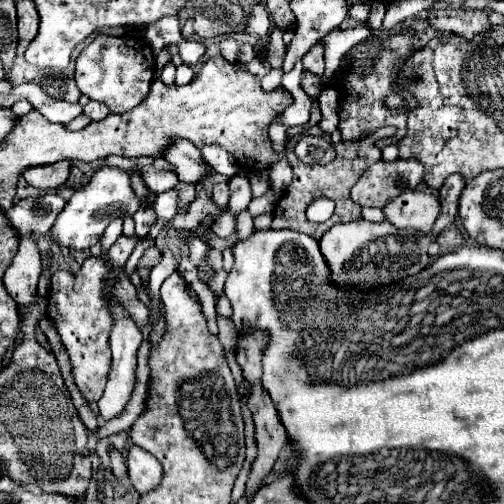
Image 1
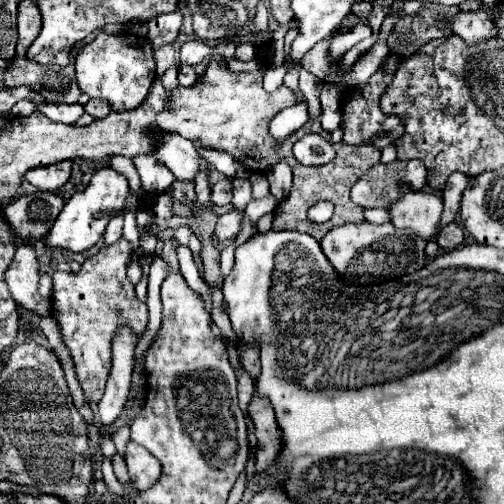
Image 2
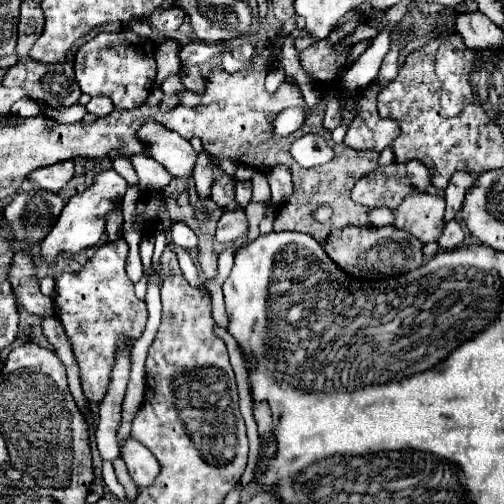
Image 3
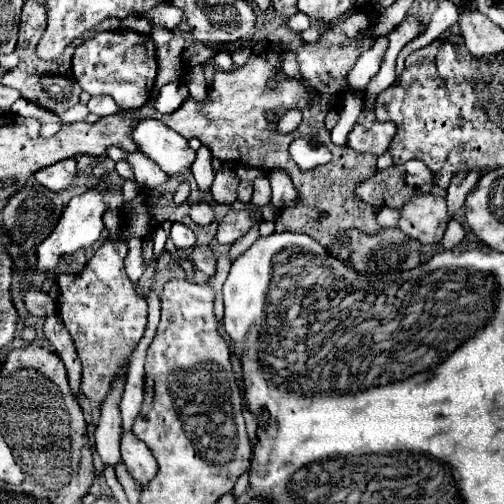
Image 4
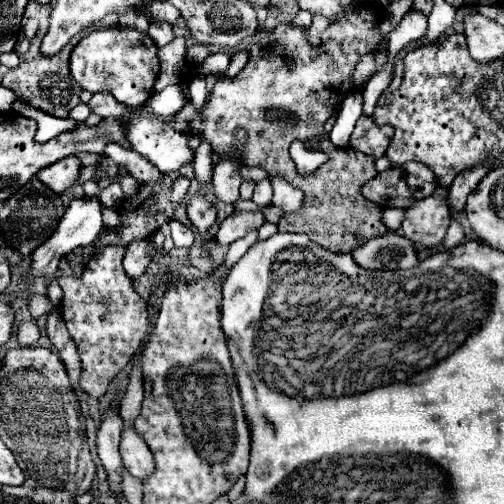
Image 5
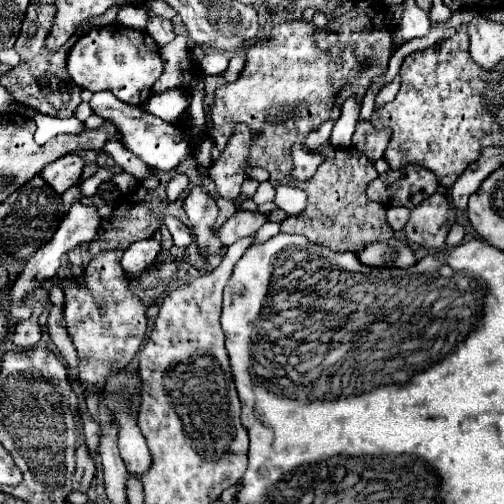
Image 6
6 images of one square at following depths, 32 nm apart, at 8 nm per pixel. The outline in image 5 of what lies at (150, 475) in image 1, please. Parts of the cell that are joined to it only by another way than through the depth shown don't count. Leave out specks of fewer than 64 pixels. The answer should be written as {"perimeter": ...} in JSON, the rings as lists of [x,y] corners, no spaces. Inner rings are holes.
{"perimeter":[[[124,428],[122,430],[122,440],[120,440],[120,454],[122,454],[122,462],[126,466],[126,470],[144,480],[154,472],[154,458],[150,448],[144,444],[144,440],[140,440],[140,436],[136,436],[134,428]]]}

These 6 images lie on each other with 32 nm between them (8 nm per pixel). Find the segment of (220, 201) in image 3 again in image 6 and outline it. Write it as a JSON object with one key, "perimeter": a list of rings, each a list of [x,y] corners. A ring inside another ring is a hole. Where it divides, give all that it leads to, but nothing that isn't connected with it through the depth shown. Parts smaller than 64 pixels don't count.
{"perimeter":[[[240,124],[240,128],[236,128],[232,134],[228,148],[210,166],[210,178],[216,184],[216,192],[228,202],[236,202],[240,198],[244,168],[248,168],[248,144],[250,132],[244,128],[244,124]]]}

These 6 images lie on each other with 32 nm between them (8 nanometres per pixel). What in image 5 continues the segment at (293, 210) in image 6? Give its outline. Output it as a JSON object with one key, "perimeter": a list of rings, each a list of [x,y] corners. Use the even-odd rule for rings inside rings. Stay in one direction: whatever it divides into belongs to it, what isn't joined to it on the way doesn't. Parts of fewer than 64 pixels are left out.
{"perimeter":[[[274,176],[274,178],[270,178],[270,182],[274,188],[274,198],[272,198],[274,206],[282,208],[284,212],[292,212],[302,206],[302,192],[298,188],[284,182],[282,176]]]}

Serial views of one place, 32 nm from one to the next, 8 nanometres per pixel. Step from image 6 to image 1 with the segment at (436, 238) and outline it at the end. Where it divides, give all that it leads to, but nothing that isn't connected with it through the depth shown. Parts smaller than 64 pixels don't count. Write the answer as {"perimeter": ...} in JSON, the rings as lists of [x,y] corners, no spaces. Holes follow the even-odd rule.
{"perimeter":[[[408,190],[386,202],[384,216],[396,228],[414,228],[418,232],[430,232],[436,216],[440,214],[440,202],[434,194],[420,190]]]}

